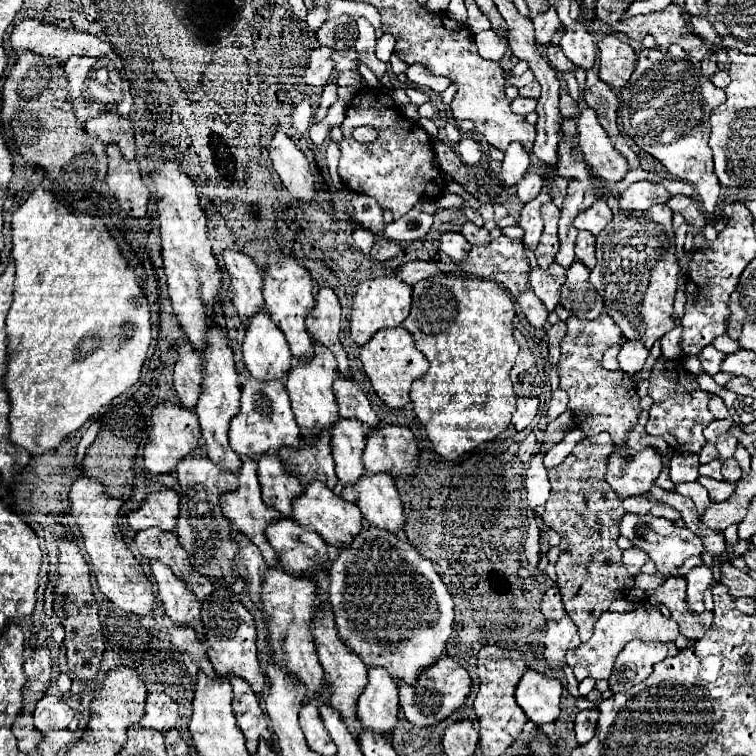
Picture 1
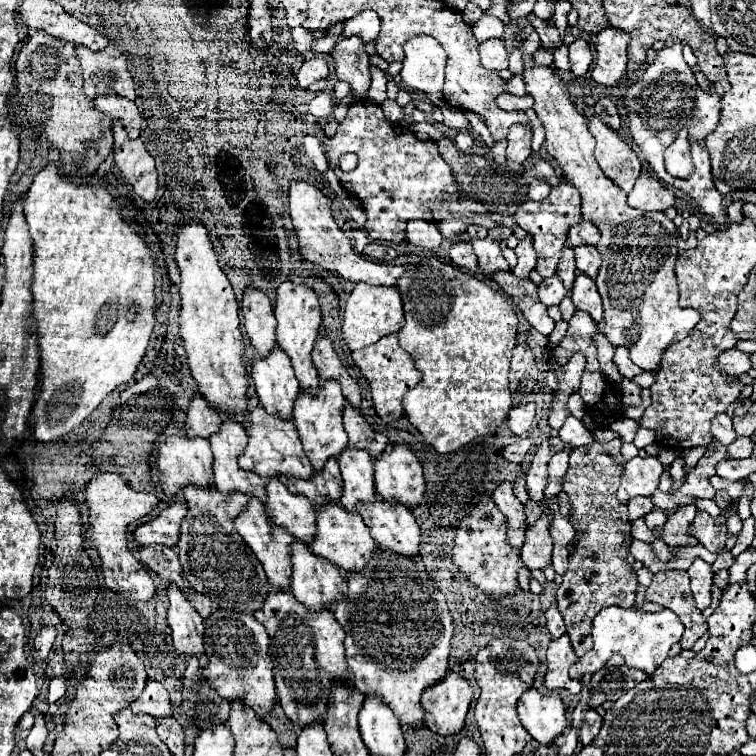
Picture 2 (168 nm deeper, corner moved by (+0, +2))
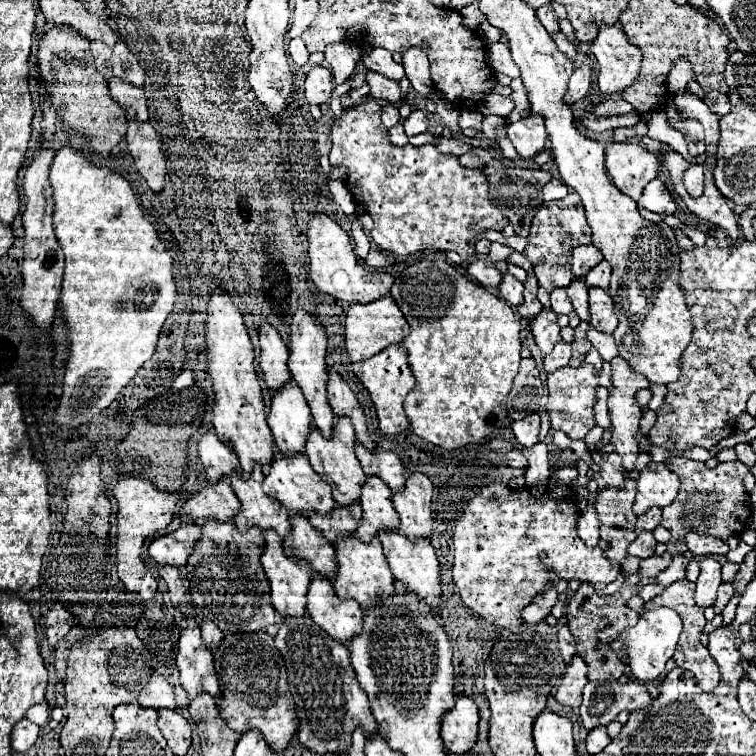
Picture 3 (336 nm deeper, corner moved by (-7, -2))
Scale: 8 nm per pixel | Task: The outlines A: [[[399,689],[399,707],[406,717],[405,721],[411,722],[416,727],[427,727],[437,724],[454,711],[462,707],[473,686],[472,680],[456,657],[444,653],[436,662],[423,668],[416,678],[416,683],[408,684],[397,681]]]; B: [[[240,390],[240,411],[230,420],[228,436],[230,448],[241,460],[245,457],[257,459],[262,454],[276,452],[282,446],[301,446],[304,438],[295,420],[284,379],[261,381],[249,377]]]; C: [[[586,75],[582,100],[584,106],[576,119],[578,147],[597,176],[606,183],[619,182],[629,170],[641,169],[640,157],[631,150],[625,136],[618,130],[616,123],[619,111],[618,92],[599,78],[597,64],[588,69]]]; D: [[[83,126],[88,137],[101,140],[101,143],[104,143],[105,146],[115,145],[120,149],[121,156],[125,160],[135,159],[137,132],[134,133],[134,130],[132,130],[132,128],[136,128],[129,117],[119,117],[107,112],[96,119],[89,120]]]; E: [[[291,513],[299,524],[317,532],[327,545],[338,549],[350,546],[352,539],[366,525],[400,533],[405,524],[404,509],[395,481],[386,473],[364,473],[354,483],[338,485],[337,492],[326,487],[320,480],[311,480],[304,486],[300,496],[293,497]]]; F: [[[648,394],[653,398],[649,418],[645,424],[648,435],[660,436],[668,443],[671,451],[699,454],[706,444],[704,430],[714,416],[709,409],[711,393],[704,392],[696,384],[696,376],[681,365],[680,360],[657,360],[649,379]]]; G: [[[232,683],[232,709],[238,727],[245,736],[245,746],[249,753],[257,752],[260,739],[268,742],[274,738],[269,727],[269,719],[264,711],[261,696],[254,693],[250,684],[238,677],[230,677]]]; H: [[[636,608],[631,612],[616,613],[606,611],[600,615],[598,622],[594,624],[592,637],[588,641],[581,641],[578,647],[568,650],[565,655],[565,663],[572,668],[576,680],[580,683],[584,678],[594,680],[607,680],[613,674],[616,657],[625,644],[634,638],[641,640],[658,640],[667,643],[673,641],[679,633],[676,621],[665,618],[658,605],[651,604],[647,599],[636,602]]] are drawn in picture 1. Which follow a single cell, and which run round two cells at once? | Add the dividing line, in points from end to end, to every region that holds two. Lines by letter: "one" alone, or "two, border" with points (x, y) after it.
A: one
B: one
C: two, border (584, 105), (587, 104), (594, 110), (609, 142), (627, 162), (629, 169)
D: one
E: two, border (337, 491), (339, 495), (351, 501), (359, 509), (366, 524)
F: one
G: one
H: one

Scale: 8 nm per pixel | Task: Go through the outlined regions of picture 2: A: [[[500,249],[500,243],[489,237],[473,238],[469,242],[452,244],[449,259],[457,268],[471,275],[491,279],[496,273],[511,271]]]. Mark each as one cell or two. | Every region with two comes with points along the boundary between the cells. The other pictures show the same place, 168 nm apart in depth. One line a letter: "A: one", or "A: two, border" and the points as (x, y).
A: two, border (470, 241), (477, 258), (478, 273)

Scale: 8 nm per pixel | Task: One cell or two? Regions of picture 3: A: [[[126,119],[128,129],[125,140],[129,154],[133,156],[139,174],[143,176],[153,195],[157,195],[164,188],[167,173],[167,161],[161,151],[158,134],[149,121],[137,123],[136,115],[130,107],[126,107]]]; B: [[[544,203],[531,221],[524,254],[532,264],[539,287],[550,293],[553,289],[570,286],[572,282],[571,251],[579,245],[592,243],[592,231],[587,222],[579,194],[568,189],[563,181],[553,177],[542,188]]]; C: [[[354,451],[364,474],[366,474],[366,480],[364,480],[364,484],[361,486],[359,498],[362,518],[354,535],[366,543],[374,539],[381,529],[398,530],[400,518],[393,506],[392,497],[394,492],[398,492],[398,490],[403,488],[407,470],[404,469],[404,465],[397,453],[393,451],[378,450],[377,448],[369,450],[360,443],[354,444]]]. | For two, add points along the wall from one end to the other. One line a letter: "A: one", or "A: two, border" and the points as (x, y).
A: one
B: two, border (571, 190), (563, 197), (544, 202)
C: two, border (366, 475), (373, 474), (379, 477), (394, 491)

